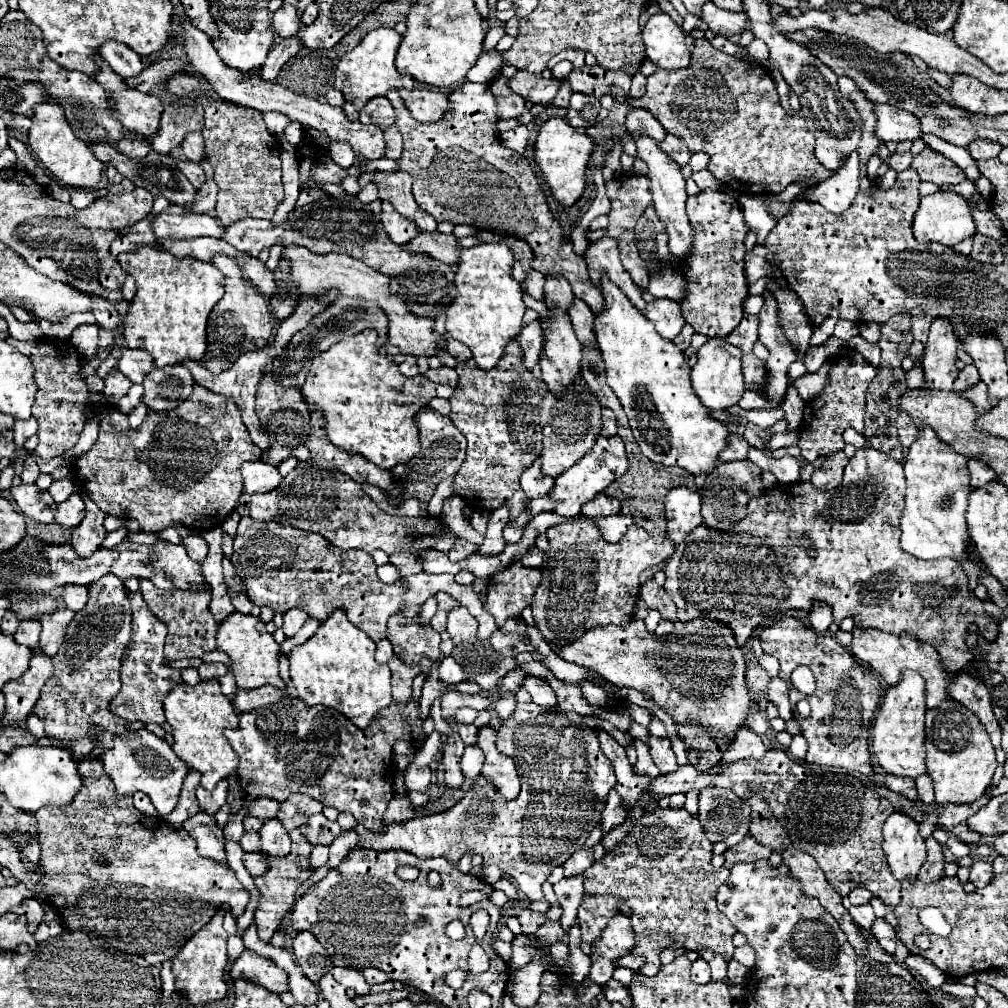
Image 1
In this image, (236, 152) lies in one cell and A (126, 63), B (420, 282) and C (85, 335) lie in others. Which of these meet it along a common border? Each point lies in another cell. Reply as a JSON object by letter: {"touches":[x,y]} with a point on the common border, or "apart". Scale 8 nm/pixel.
{"A":"apart","B":{"touches":[244,218]},"C":"apart"}

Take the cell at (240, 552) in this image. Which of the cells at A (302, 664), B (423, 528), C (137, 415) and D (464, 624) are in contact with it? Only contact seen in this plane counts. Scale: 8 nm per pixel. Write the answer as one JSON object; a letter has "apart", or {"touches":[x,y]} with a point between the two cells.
{"A":{"touches":[350,621]},"B":{"touches":[311,532]},"C":"apart","D":{"touches":[477,622]}}

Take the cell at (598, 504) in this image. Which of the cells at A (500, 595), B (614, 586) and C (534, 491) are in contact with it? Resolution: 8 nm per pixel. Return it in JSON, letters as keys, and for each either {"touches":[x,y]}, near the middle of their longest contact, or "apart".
{"A":"apart","B":{"touches":[586,516]},"C":"apart"}

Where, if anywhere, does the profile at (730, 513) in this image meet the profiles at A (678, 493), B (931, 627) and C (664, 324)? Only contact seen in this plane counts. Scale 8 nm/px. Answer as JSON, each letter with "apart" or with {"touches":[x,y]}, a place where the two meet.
{"A":{"touches":[701,505]},"B":{"touches":[748,502]},"C":"apart"}

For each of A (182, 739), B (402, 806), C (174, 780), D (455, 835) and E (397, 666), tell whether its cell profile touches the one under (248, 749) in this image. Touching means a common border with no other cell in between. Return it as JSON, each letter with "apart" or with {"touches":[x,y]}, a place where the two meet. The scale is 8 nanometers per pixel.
{"A":{"touches":[230,742]},"B":{"touches":[387,808]},"C":"apart","D":{"touches":[371,829]},"E":{"touches":[402,700]}}

